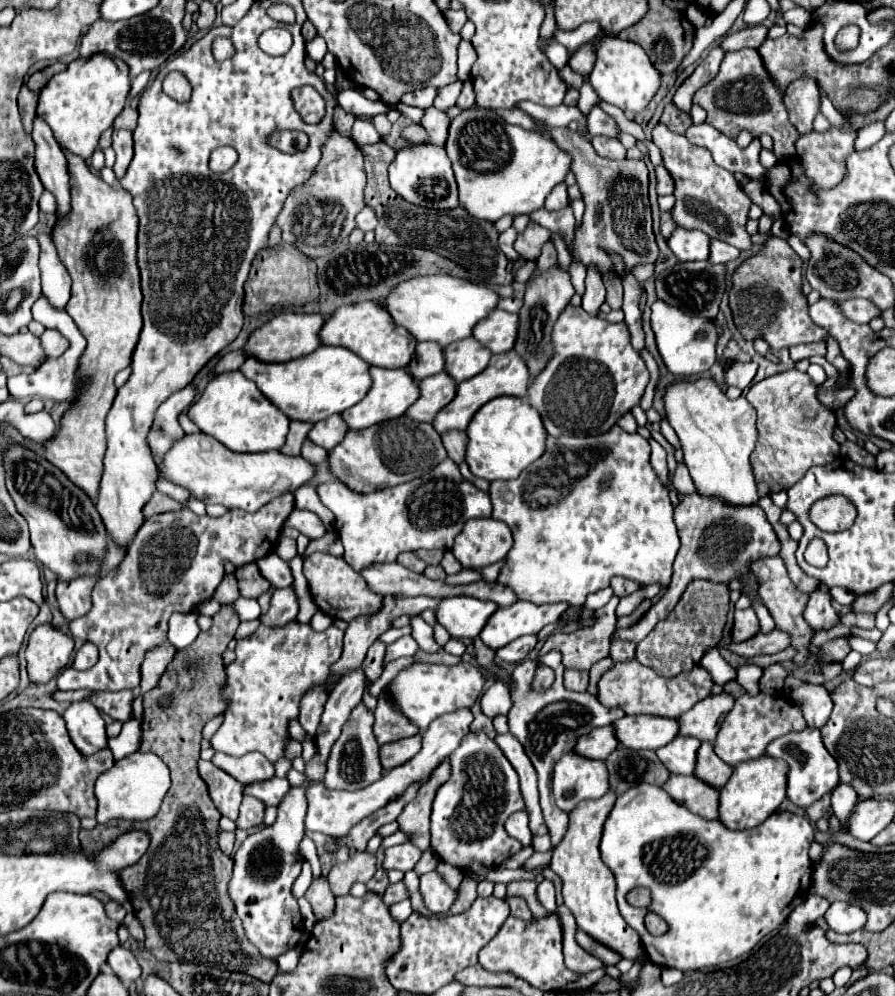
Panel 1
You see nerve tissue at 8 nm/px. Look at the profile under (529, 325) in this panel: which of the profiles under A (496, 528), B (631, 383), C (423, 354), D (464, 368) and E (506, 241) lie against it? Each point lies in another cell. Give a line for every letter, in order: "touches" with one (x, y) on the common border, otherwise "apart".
A: apart
B: touches (550, 341)
C: apart
D: apart
E: apart

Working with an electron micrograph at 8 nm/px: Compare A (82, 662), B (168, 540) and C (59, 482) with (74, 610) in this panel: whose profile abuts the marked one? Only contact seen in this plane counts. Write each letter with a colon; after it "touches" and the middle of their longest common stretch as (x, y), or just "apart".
A: apart
B: touches (91, 603)
C: touches (77, 578)

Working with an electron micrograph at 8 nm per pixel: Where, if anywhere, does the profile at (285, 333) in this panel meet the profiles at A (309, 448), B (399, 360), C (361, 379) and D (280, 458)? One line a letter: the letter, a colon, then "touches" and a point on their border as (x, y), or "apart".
A: apart
B: touches (320, 331)
C: touches (285, 360)
D: apart

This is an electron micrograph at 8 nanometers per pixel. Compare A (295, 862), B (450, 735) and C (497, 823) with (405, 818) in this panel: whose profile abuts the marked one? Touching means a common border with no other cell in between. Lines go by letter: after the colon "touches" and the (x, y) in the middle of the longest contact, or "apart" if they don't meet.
A: apart
B: touches (433, 771)
C: touches (434, 799)

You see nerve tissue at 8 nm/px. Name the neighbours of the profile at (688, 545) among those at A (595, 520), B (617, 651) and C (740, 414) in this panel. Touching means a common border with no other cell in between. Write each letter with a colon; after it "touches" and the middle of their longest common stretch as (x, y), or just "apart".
A: touches (678, 549)
B: touches (624, 639)
C: touches (713, 495)

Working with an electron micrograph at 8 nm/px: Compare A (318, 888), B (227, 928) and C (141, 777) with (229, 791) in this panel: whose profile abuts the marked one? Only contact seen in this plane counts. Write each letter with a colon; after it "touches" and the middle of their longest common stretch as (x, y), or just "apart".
A: apart
B: touches (207, 788)
C: apart

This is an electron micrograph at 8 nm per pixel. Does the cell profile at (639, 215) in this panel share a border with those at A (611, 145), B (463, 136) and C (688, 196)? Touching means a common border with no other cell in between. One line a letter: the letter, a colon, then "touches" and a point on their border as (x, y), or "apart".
A: touches (602, 156)
B: touches (565, 151)
C: apart

